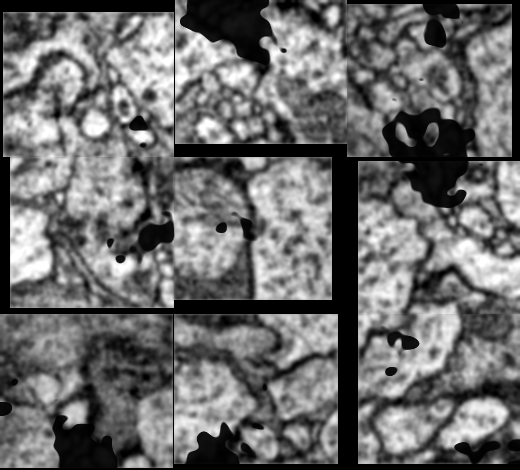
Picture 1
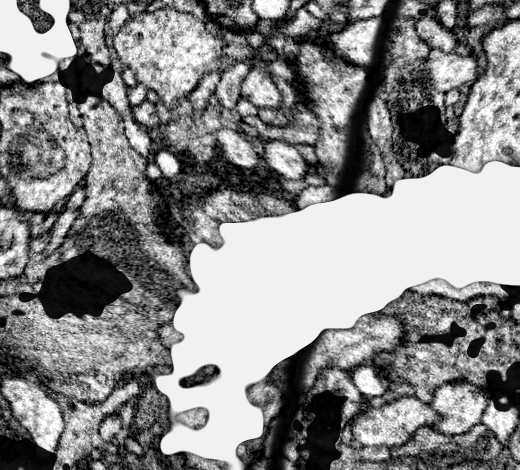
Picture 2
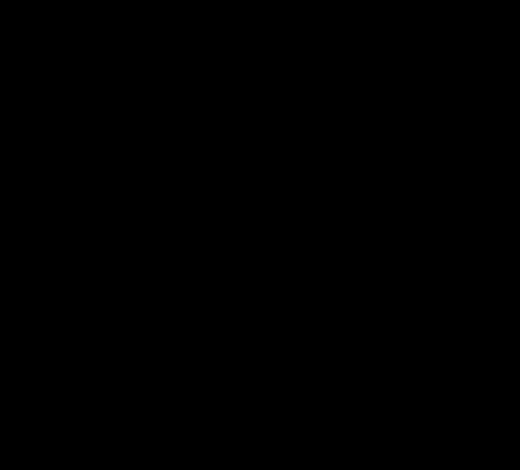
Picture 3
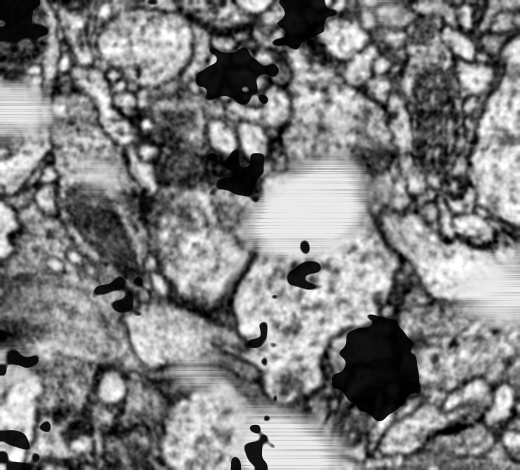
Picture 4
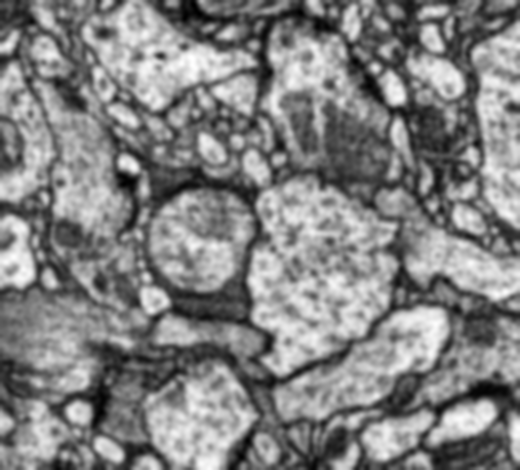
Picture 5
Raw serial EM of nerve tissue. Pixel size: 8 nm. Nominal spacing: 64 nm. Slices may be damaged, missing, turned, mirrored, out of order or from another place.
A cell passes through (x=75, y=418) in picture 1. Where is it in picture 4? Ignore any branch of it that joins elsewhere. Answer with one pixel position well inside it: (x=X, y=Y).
(x=84, y=443)

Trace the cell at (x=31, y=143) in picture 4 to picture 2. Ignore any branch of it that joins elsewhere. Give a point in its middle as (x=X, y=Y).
(x=46, y=101)

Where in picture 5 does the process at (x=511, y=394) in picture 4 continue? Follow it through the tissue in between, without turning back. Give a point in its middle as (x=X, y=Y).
(x=519, y=425)

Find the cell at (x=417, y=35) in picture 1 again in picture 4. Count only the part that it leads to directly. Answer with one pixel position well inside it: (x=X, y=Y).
(x=459, y=43)

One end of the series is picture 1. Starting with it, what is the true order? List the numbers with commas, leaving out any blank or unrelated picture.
1, 5, 2, 4

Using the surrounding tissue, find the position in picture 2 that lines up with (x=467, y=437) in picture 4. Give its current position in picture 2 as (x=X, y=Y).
(x=470, y=438)

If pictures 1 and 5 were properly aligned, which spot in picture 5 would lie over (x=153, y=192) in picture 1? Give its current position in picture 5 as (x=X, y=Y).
(x=140, y=201)

